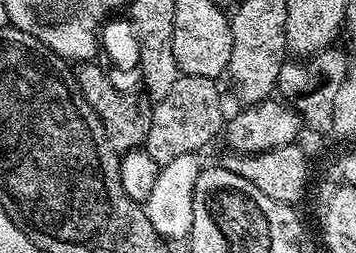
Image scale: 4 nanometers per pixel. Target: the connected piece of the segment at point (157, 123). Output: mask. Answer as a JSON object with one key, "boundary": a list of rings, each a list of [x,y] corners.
{"boundary":[[[181,74],[174,86],[170,86],[170,94],[166,98],[155,101],[152,109],[152,121],[149,134],[143,147],[161,166],[180,160],[182,154],[199,153],[221,131],[225,123],[224,108],[220,105],[220,88],[213,78],[201,76],[185,76]]]}

